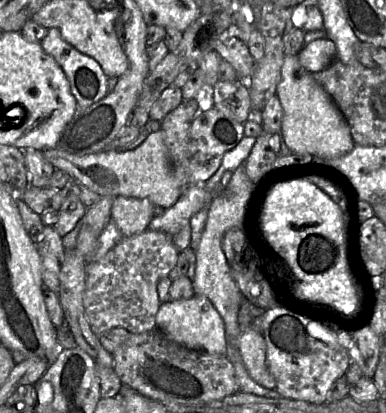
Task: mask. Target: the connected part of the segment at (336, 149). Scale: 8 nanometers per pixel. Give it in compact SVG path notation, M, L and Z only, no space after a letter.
M297 55L284 56L276 95L283 108L281 135L292 152L333 159L354 148L355 143L347 121L329 94L315 80L313 73L301 66Z

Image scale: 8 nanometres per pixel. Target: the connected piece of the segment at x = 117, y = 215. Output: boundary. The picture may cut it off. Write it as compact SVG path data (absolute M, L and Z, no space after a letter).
M115 197L111 209L111 221L123 237L132 236L148 228L154 217L155 205L147 199Z

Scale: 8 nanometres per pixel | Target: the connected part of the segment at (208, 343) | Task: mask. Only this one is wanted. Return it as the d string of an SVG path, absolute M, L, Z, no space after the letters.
M201 294L185 300L168 300L161 303L156 315L156 329L169 340L192 350L227 356L227 336L222 317L214 305Z

